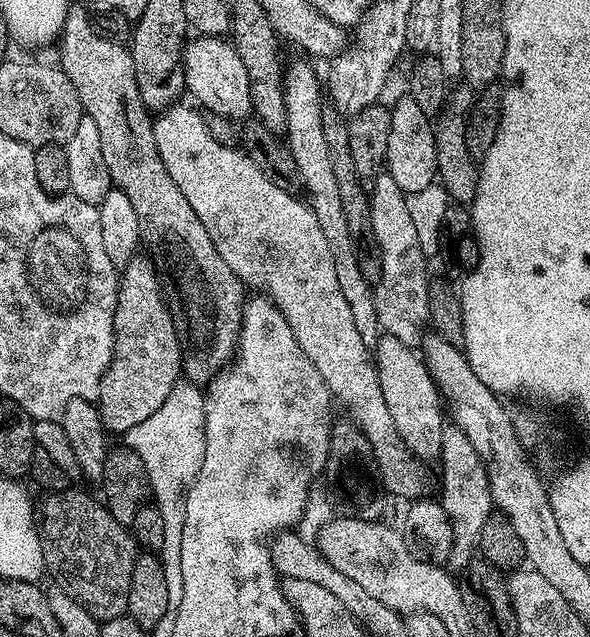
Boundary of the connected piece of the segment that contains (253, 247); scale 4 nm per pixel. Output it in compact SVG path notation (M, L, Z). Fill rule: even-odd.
M176 102L170 108L164 108L153 120L157 154L169 178L177 182L177 190L185 194L189 206L193 206L193 214L201 218L201 226L209 230L209 238L213 238L217 254L225 258L225 266L229 266L229 270L233 270L233 274L237 274L237 278L248 289L256 288L259 291L256 293L266 294L274 300L281 314L285 314L301 350L309 362L317 366L332 397L347 407L346 413L350 419L369 438L382 487L387 487L395 496L404 496L407 502L426 497L431 488L428 465L403 445L403 439L393 426L393 418L389 418L372 353L369 346L361 342L361 334L357 334L349 302L345 302L345 294L341 294L337 273L333 271L333 254L329 254L329 242L325 242L325 234L321 234L317 214L313 214L310 203L303 201L302 204L295 198L296 195L275 184L245 151L219 144L206 130L205 122L202 121L203 112L198 107L190 108L183 103Z

